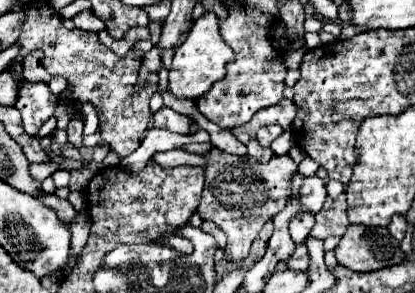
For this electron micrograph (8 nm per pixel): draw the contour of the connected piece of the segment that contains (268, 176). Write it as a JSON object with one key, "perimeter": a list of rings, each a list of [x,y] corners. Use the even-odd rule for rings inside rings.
{"perimeter":[[[211,149],[205,157],[205,189],[197,213],[205,221],[213,221],[223,233],[227,241],[247,241],[247,251],[251,243],[267,221],[271,221],[283,207],[287,205],[289,195],[289,179],[297,171],[295,161],[289,155],[273,155],[271,161],[259,163],[257,159],[245,155],[227,155],[219,149]]]}

